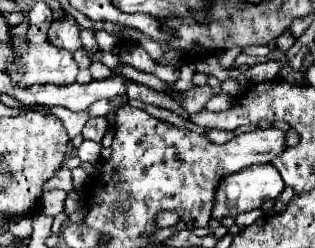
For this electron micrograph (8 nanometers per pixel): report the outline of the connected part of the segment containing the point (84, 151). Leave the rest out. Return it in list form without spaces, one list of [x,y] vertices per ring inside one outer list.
[[[83,141],[81,147],[77,149],[77,157],[87,163],[87,161],[97,161],[101,157],[101,143],[95,141]]]

